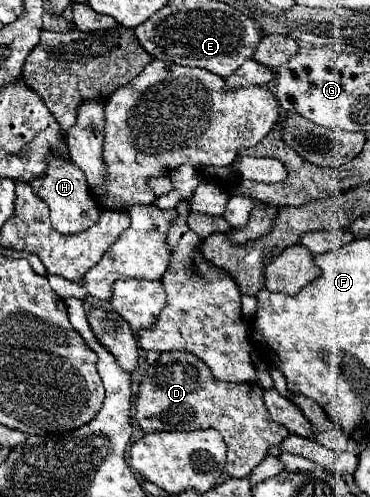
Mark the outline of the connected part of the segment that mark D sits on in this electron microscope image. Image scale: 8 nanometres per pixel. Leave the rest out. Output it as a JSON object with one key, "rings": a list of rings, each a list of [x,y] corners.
{"rings":[[[169,351],[159,357],[159,361],[145,373],[139,383],[137,399],[135,399],[135,421],[145,433],[153,431],[197,431],[213,427],[217,429],[227,445],[227,473],[231,477],[245,477],[249,475],[269,453],[273,445],[279,445],[283,439],[289,437],[289,431],[283,425],[271,421],[267,407],[263,405],[263,391],[259,385],[253,383],[227,383],[211,377],[207,365],[187,351]]]}

